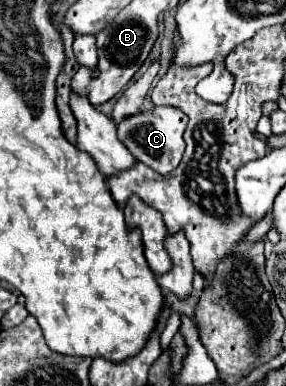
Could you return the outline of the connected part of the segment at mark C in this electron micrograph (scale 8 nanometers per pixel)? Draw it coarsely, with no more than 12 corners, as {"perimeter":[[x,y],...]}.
{"perimeter":[[176,107],[134,113],[118,139],[160,175],[182,159],[188,117]]}

